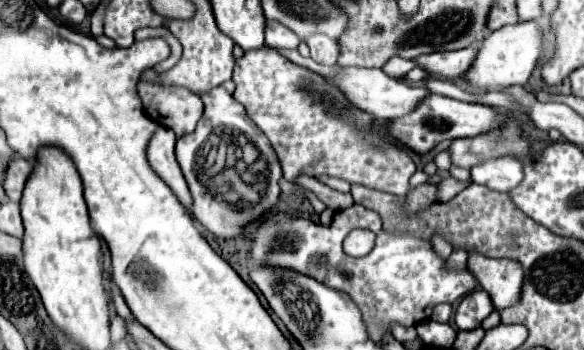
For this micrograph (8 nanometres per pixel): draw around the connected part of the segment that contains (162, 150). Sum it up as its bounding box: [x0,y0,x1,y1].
[146,126,192,208]

